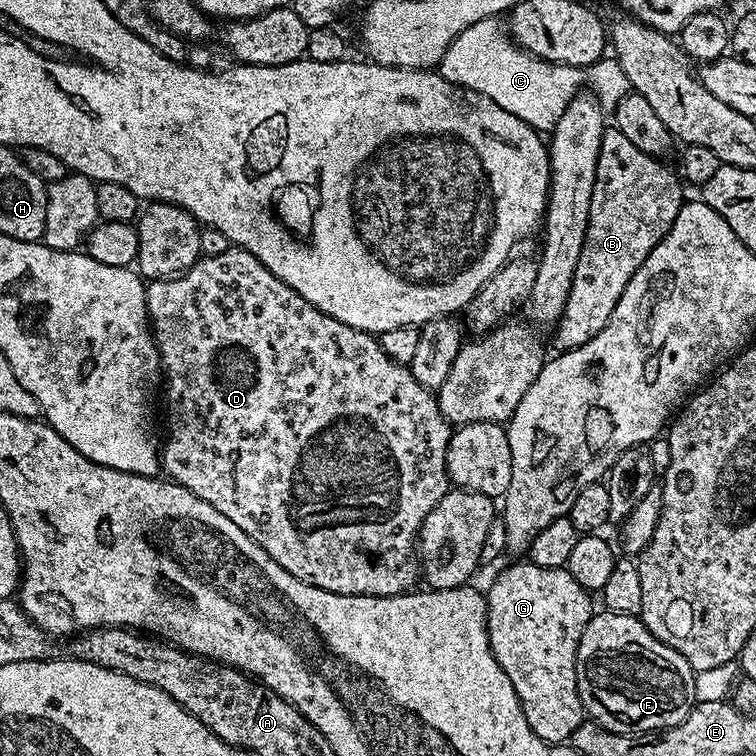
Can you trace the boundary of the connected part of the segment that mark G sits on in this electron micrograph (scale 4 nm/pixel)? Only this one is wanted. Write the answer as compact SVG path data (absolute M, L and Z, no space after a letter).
M512 562L505 572L496 576L496 581L486 588L488 601L488 641L498 666L510 678L520 699L522 714L530 722L530 730L547 744L564 744L571 741L574 730L586 719L586 713L576 681L576 655L584 627L594 615L593 597L587 588L578 586L567 567L547 568L531 562Z

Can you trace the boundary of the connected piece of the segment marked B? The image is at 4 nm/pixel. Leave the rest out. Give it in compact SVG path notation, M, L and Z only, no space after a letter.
M614 126L605 127L602 150L598 154L598 174L594 178L594 194L590 202L590 222L586 226L582 254L578 258L578 270L574 270L574 282L566 298L564 313L555 325L556 340L561 344L561 349L577 348L590 342L590 338L594 338L594 334L598 334L598 330L602 330L606 322L610 322L610 314L614 314L614 306L618 306L618 298L622 298L626 282L634 278L638 266L646 262L650 250L658 246L658 242L670 230L674 218L678 218L682 203L682 180L664 163L663 159L638 150L638 146L634 146L634 142L630 142L630 138L626 138L626 134L622 134Z

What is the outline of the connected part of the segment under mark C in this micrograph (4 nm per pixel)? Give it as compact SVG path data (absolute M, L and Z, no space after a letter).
M499 19L483 20L474 22L474 26L466 26L466 30L459 32L450 42L446 54L442 54L438 65L438 71L446 82L461 84L463 88L474 90L478 94L486 94L490 102L498 102L502 110L510 110L522 122L526 122L531 128L536 129L541 134L551 133L552 128L562 118L562 110L578 95L580 83L583 82L585 73L578 68L571 68L565 64L552 64L548 60L543 60L537 56L531 56L513 41L511 35L500 25Z

